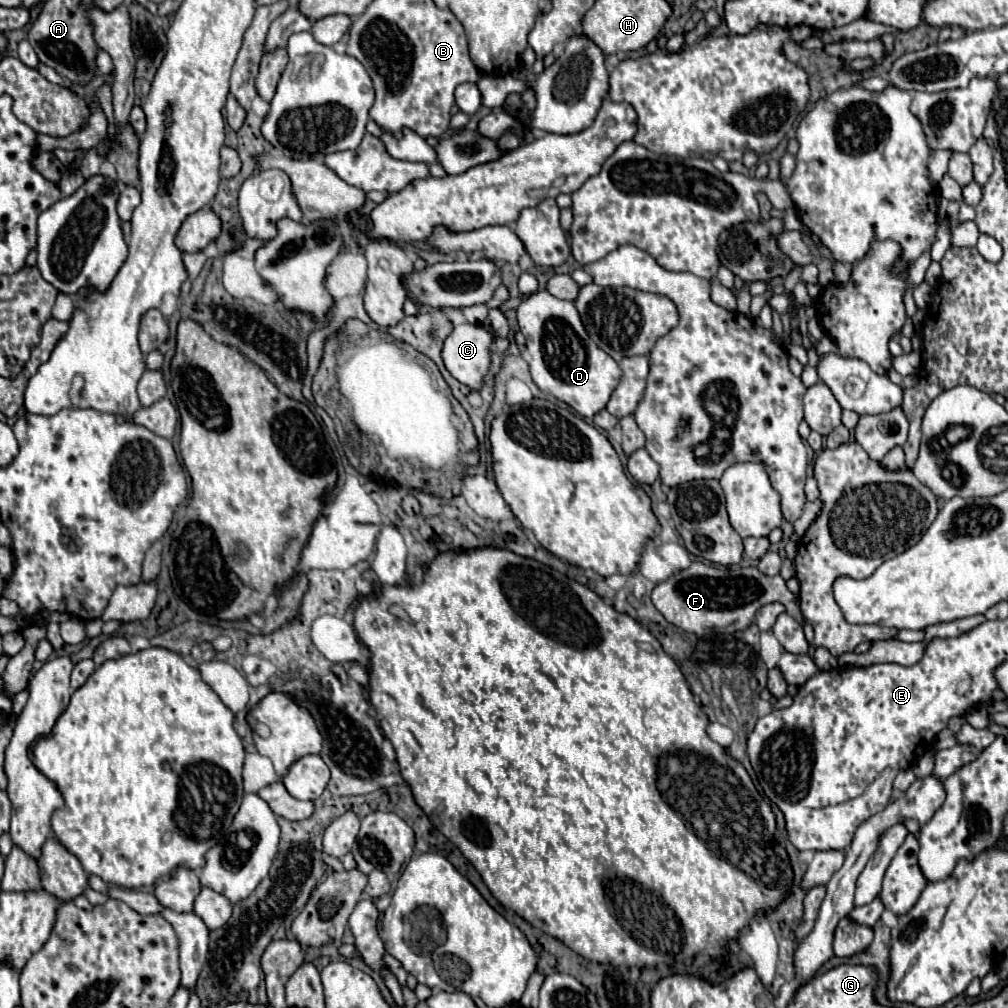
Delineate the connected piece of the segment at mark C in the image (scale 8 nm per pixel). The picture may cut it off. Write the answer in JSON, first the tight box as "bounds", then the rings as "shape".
{"bounds":[443,325,493,389],"shape":[[[459,325],[445,339],[443,361],[447,371],[471,389],[483,385],[483,375],[489,369],[489,343],[493,335],[483,325]]]}

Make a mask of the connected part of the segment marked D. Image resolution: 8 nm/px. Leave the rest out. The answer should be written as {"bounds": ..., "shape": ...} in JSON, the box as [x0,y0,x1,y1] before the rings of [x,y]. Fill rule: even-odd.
{"bounds":[517,291,621,419],"shape":[[[549,291],[533,293],[533,295],[525,297],[521,301],[521,305],[517,307],[517,323],[521,327],[521,333],[527,339],[527,355],[529,355],[531,377],[533,377],[535,385],[541,391],[551,393],[559,401],[567,403],[569,407],[573,407],[585,419],[593,419],[599,411],[603,411],[607,407],[607,403],[611,399],[611,393],[615,391],[615,387],[621,381],[621,369],[609,355],[605,355],[605,351],[601,351],[589,339],[589,335],[585,333],[585,327],[583,327],[583,323],[579,319],[579,313],[577,313],[573,303],[561,301],[561,299],[553,297]]]}

